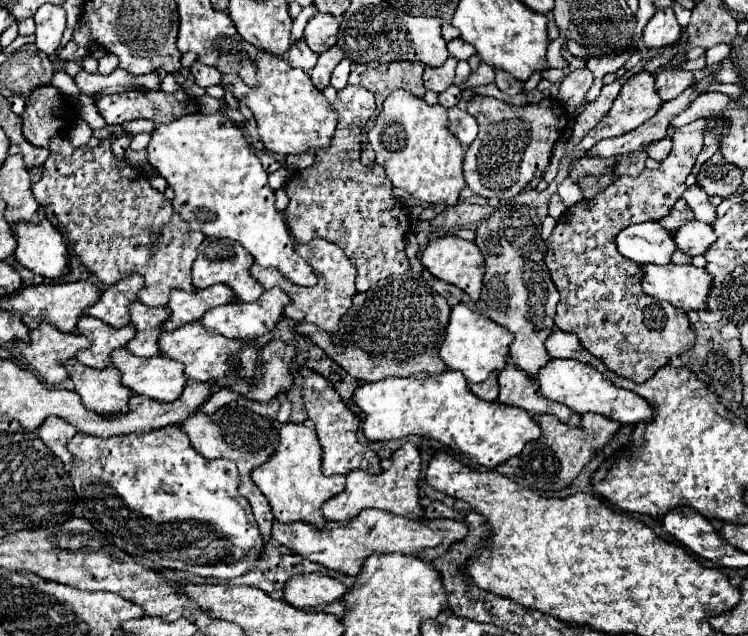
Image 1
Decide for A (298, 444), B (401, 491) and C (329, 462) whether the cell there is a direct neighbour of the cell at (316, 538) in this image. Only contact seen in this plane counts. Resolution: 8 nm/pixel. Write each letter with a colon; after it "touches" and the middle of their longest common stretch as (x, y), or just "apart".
A: touches (300, 521)
B: touches (377, 509)
C: apart

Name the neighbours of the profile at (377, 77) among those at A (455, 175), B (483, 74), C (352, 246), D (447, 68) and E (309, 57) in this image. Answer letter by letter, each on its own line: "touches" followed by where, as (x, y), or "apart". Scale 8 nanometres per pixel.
A: touches (406, 90)
B: apart
C: touches (365, 88)
D: touches (422, 78)
E: apart

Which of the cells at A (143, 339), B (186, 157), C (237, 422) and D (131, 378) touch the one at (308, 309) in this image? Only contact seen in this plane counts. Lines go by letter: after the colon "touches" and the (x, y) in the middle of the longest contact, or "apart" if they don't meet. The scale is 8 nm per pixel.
A: apart
B: touches (287, 278)
C: apart
D: apart

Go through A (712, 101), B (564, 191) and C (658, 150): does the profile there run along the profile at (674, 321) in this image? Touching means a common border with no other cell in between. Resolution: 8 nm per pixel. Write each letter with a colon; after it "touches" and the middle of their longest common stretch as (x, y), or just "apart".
A: touches (691, 122)
B: touches (577, 202)
C: touches (670, 151)

